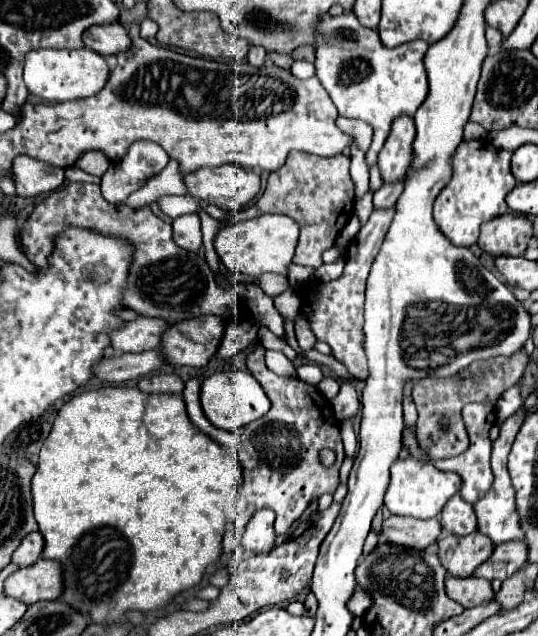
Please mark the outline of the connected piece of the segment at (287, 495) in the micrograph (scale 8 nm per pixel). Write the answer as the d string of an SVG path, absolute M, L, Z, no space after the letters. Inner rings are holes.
M254 346L252 354L246 360L250 374L260 382L266 396L272 402L272 408L260 418L238 430L242 442L240 464L244 468L244 484L240 486L234 510L230 514L222 558L240 558L242 544L238 532L244 532L248 520L262 508L276 512L274 530L278 536L286 536L292 524L304 514L310 502L322 494L334 494L340 480L338 470L344 460L344 448L340 438L338 420L332 414L330 402L320 394L316 386L310 386L298 378L282 378L266 368L264 348ZM330 448L336 452L336 462L324 466L320 462L320 450Z

